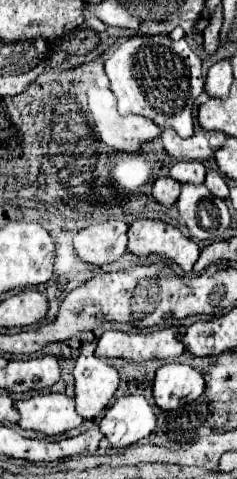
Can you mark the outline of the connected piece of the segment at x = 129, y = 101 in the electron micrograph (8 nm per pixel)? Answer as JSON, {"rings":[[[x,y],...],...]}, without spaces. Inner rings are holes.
{"rings":[[[168,34],[130,36],[106,56],[104,66],[110,78],[112,92],[118,100],[120,114],[140,114],[140,116],[152,118],[162,128],[174,128],[182,138],[192,136],[192,130],[194,130],[192,108],[194,108],[196,98],[204,90],[204,80],[202,80],[202,58],[190,48],[186,38],[172,40]]]}

